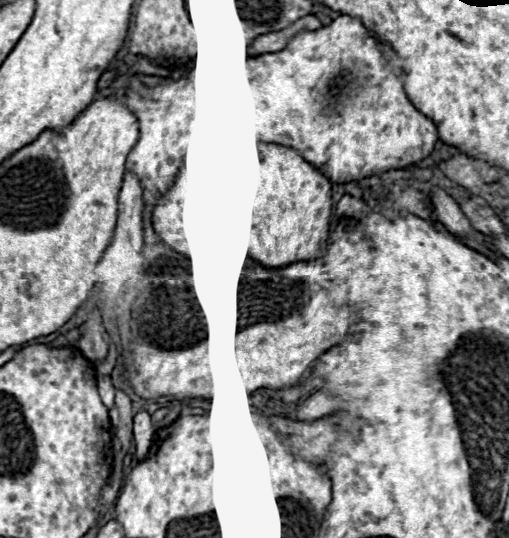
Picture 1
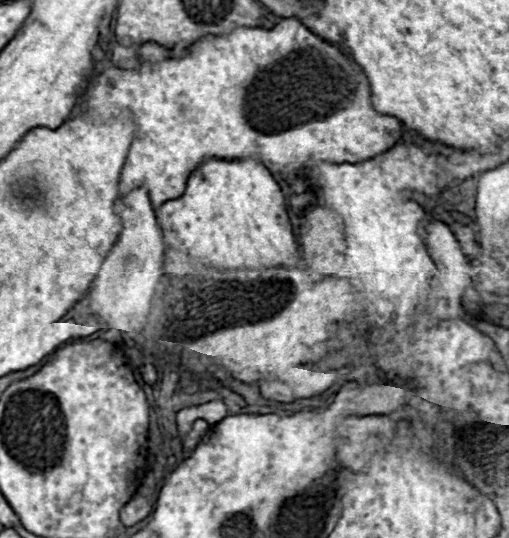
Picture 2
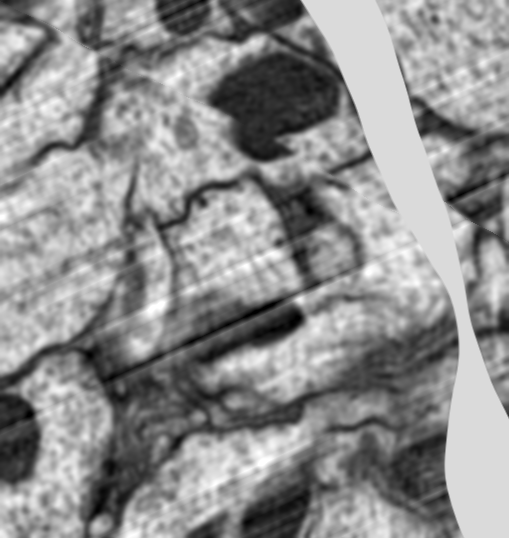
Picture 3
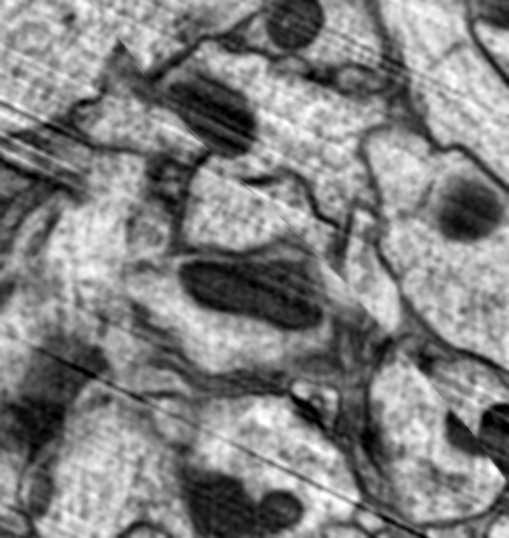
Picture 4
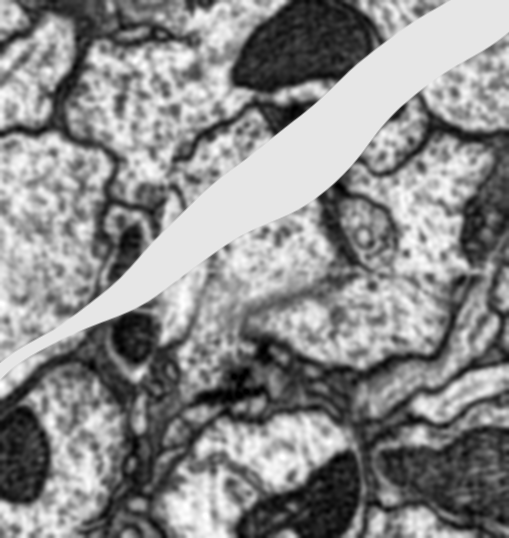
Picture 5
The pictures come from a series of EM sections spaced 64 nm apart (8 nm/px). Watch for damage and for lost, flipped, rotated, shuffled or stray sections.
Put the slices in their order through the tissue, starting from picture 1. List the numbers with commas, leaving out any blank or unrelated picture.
1, 4, 2, 3, 5

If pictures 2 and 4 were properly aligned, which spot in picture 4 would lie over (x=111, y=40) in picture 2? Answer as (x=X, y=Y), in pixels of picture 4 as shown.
(x=389, y=62)

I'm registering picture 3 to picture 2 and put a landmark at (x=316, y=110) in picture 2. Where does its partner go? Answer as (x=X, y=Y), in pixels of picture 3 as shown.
(x=289, y=121)

